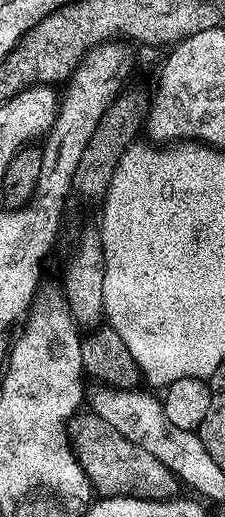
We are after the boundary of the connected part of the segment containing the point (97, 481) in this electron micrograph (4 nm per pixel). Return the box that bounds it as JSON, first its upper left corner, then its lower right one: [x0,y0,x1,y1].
[72,411,179,501]

